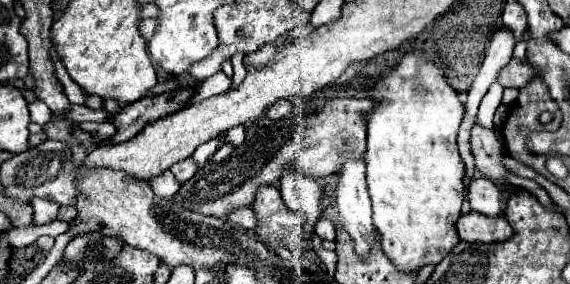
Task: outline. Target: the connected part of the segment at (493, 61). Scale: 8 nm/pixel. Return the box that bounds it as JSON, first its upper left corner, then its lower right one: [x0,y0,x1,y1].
[458,29,514,193]

